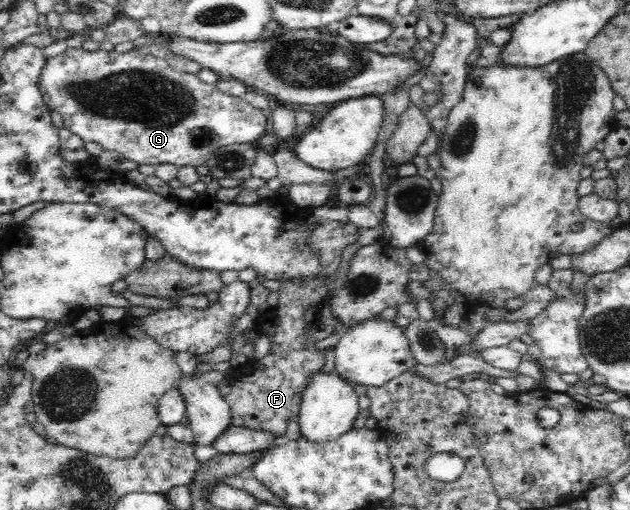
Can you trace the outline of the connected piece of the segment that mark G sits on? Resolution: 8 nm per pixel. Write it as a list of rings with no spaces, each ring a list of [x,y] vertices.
[[[139,47],[126,53],[115,50],[87,51],[67,48],[55,56],[50,54],[40,75],[41,89],[49,95],[48,108],[61,114],[63,125],[83,142],[95,142],[104,150],[117,151],[139,166],[172,164],[183,166],[205,165],[219,147],[235,143],[255,144],[270,128],[269,115],[247,103],[244,98],[233,97],[215,84],[205,83],[194,73],[173,69],[165,59],[143,54]]]

